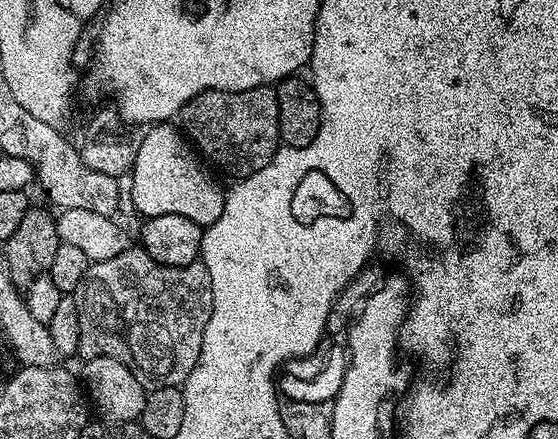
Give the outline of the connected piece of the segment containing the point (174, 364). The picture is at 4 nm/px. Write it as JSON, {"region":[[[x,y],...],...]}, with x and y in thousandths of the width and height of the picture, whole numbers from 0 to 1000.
{"region":[[[229,560],[210,588],[188,588],[158,599],[152,615],[152,633],[145,642],[149,651],[149,784],[249,784],[249,802],[263,802],[263,784],[278,784],[278,802],[269,802],[271,820],[265,811],[249,811],[249,841],[242,852],[254,852],[256,866],[263,866],[263,888],[274,884],[319,884],[333,866],[335,856],[351,831],[353,815],[358,813],[360,779],[366,777],[367,743],[373,740],[380,720],[380,661],[375,642],[375,615],[360,597],[341,601],[339,606],[296,606],[274,588],[253,560]]]}

